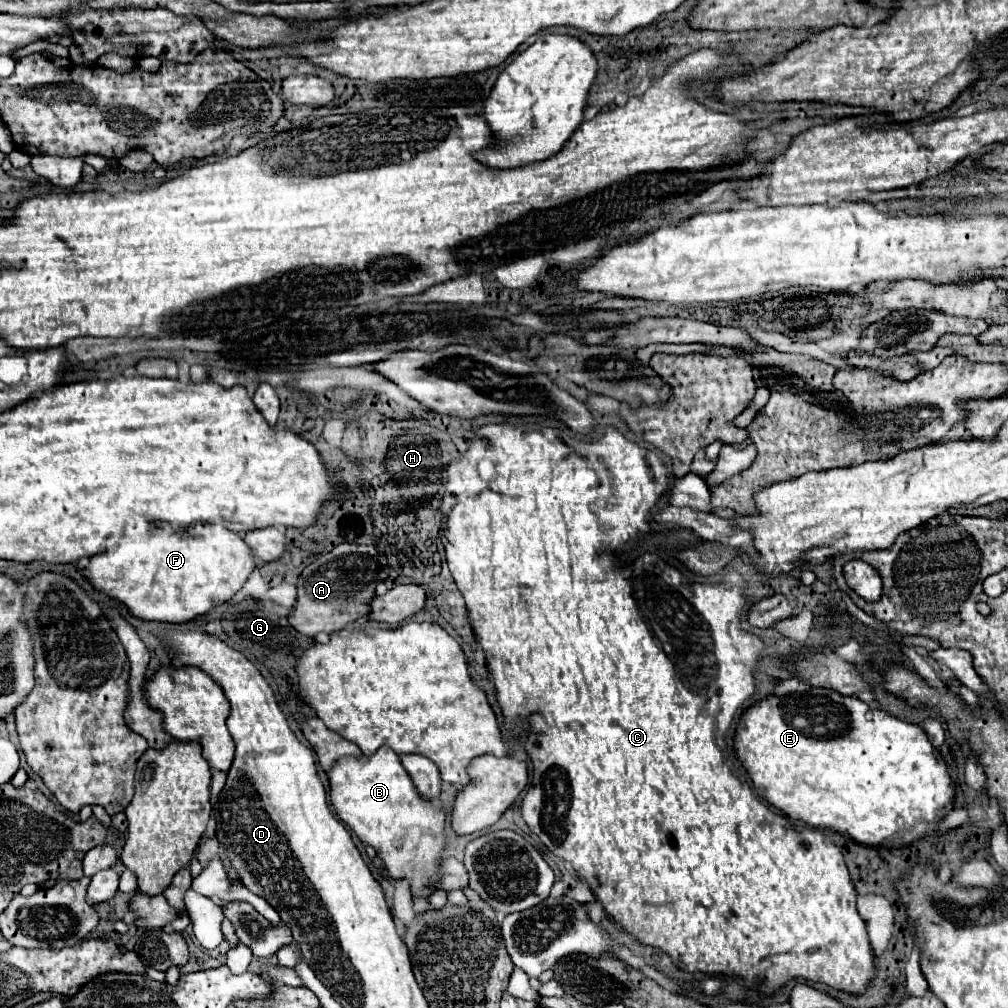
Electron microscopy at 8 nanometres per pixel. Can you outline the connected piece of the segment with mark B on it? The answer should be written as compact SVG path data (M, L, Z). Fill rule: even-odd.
M379 748L373 756L341 758L327 774L329 774L329 784L331 784L331 802L339 818L357 834L361 842L377 850L377 856L383 860L393 880L407 880L411 886L411 894L427 900L437 890L435 882L441 880L439 866L447 850L447 840L445 840L447 812L441 806L441 802L427 800L417 792L409 774L401 766L399 756L391 748Z

